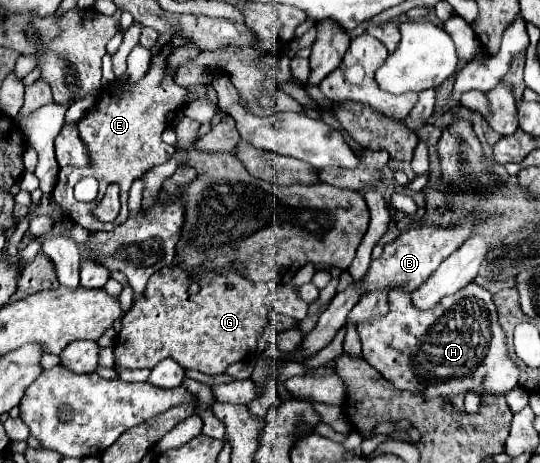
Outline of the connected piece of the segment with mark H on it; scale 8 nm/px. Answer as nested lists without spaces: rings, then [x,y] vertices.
[[[469,283],[457,293],[443,297],[435,307],[431,309],[417,309],[411,299],[411,291],[405,291],[403,287],[395,287],[389,293],[389,311],[383,315],[373,315],[371,319],[357,325],[357,333],[363,345],[363,359],[375,367],[395,389],[409,391],[413,395],[423,395],[425,399],[441,397],[445,401],[451,401],[457,395],[477,393],[479,397],[485,395],[507,395],[515,387],[519,387],[519,373],[521,369],[515,365],[515,361],[509,357],[507,351],[507,339],[505,331],[499,323],[499,315],[493,303],[493,295],[477,285]]]

